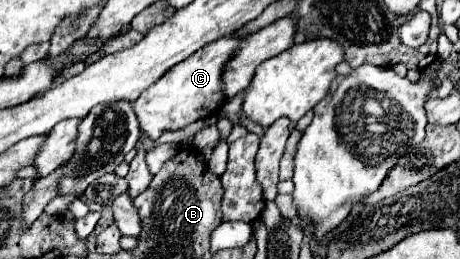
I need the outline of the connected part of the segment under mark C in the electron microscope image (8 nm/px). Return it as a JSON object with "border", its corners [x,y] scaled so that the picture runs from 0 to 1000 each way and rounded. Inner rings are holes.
{"border":[[[502,131],[498,147],[480,147],[480,162],[463,162],[463,178],[446,178],[446,193],[428,193],[420,224],[407,224],[402,239],[376,255],[376,270],[367,270],[359,301],[311,347],[289,394],[307,510],[337,541],[363,502],[389,502],[424,463],[472,440],[489,386],[489,371],[480,363],[480,270],[498,232],[498,208],[507,208],[507,193],[515,185],[515,162],[524,162],[524,147],[507,147]]]}

